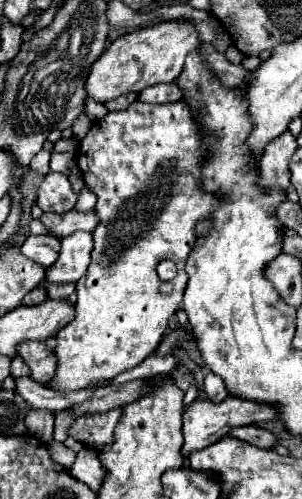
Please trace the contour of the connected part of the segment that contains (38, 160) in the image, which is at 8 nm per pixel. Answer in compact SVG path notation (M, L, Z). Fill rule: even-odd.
M40 150L34 158L32 158L32 162L30 162L30 168L34 170L34 172L38 172L38 174L48 174L50 172L50 168L48 168L48 162L50 162L50 152L46 152L46 150Z

